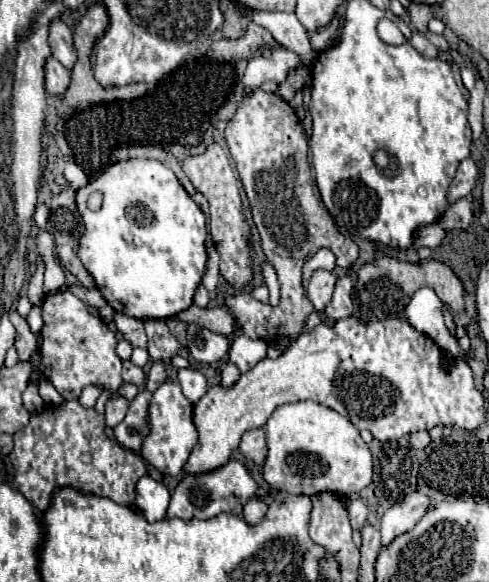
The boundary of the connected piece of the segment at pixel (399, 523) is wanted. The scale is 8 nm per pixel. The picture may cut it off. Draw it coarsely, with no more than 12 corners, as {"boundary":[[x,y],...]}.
{"boundary":[[411,493],[381,519],[383,547],[413,529],[429,497]]}

